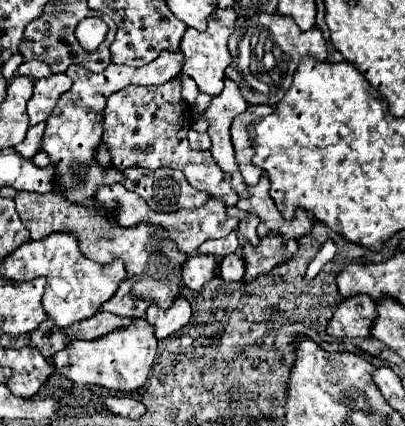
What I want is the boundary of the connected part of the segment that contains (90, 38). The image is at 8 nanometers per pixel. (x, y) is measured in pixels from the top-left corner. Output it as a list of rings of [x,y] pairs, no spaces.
[[[97,17],[81,21],[75,31],[75,37],[85,51],[95,51],[105,39],[105,35],[107,35],[107,25]]]

